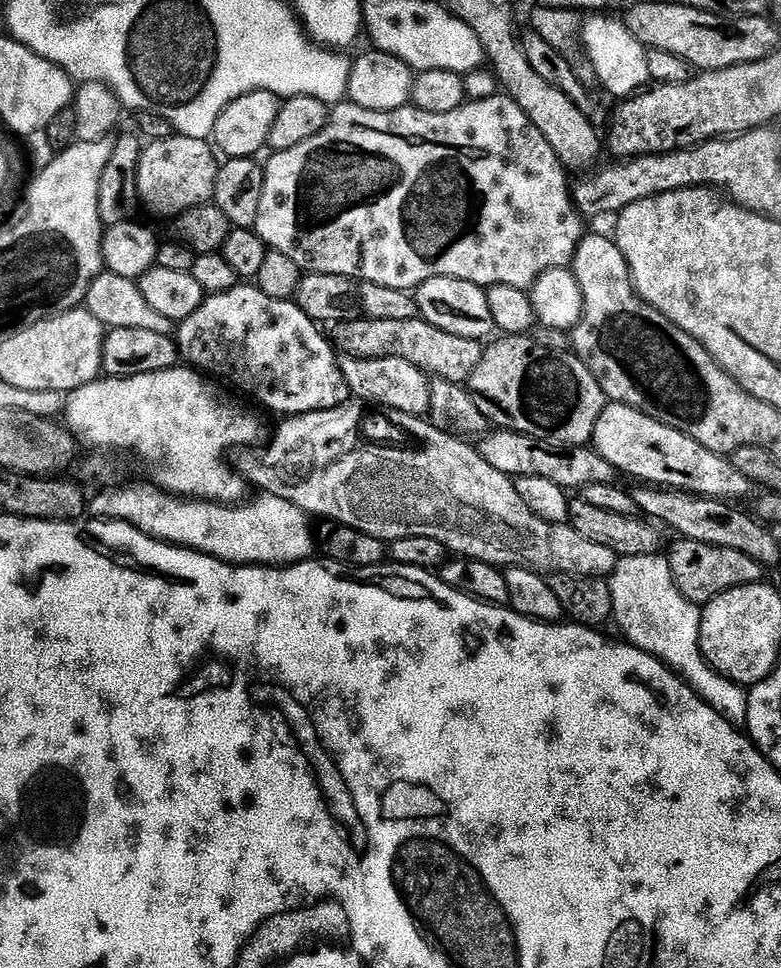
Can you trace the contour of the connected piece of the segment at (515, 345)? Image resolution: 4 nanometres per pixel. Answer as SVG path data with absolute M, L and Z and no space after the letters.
M507 334L499 337L497 344L488 344L484 349L484 357L477 368L472 371L470 379L470 392L475 397L481 414L488 420L489 425L505 432L521 432L523 436L533 436L535 440L546 440L546 434L540 432L540 428L534 428L534 424L528 424L528 420L520 412L518 402L518 388L532 386L526 384L524 370L530 366L534 358L538 358L545 345L541 341L531 340L531 335L510 336Z

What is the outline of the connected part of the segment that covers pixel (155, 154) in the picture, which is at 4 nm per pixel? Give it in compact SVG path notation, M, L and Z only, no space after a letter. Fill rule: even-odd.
M171 134L165 140L156 140L145 147L137 166L136 184L139 199L156 212L175 218L181 212L199 208L213 199L218 171L217 153L208 140L199 140ZM213 152L213 153L212 153ZM216 155L216 156L215 156Z

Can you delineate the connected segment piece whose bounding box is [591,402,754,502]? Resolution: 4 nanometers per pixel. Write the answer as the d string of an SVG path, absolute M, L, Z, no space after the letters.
M609 403L604 409L602 418L598 418L598 426L592 435L591 447L595 448L610 466L614 466L617 473L633 476L636 480L644 480L645 485L659 486L664 490L679 490L681 493L697 494L707 498L721 498L728 502L736 502L739 496L748 496L754 492L754 486L732 464L727 455L719 452L711 452L706 446L694 442L685 432L679 432L677 428L671 428L668 424L648 416L632 408L629 404Z

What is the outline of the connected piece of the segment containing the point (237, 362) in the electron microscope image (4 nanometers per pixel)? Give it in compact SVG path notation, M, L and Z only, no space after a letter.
M237 286L227 292L209 295L194 314L179 321L178 328L184 331L184 336L192 336L192 344L196 344L196 336L200 336L200 348L196 348L196 352L188 352L183 358L193 369L204 374L213 372L229 380L234 387L249 392L270 411L281 412L281 417L340 408L350 400L337 349L325 336L321 325L311 320L295 299L270 298L270 294L262 294L258 287Z

